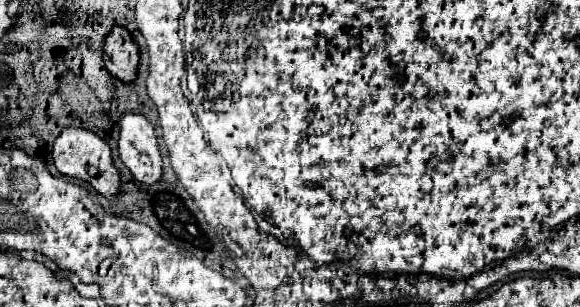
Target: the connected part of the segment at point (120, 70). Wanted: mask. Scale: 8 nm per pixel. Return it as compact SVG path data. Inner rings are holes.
M112 27L104 39L106 69L120 81L134 81L138 67L138 45L132 41L128 29Z

